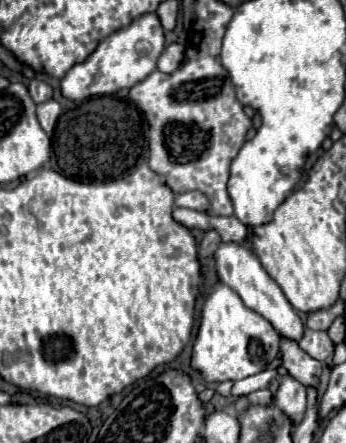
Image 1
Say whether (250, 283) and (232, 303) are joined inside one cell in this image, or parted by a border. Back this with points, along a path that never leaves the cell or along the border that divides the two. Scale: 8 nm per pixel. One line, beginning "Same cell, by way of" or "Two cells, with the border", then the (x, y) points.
Two cells, with the border (219, 281), (227, 284), (234, 292), (237, 292), (248, 308), (259, 312), (266, 318), (281, 337)

